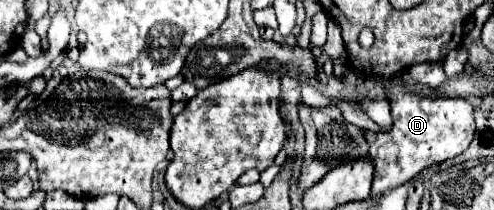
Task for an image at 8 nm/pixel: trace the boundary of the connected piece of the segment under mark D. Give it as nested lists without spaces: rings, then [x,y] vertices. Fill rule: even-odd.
[[[389,84],[387,92],[393,98],[391,132],[383,134],[383,132],[362,129],[365,140],[369,142],[369,156],[373,158],[373,164],[375,164],[375,178],[373,178],[373,188],[371,188],[373,194],[389,192],[409,182],[413,176],[421,174],[425,168],[459,156],[461,152],[469,148],[469,144],[473,142],[473,134],[475,134],[473,104],[469,100],[419,98],[399,88],[397,84]]]

